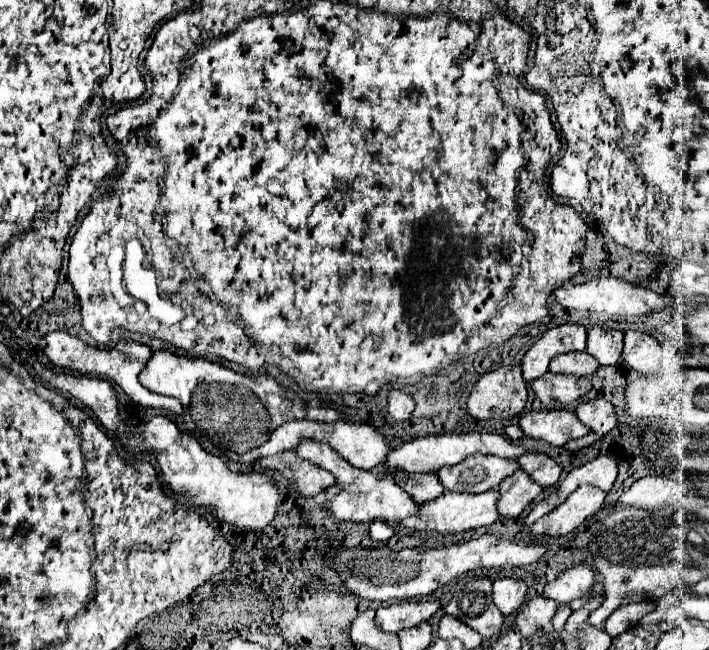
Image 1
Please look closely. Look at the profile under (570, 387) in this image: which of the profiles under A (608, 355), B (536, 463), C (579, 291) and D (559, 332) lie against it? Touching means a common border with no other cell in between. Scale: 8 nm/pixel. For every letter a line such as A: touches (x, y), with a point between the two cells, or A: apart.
A: apart
B: apart
C: apart
D: touches (539, 376)

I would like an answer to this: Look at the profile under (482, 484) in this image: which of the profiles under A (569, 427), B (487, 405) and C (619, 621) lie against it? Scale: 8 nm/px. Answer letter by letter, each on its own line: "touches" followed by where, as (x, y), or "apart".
A: apart
B: apart
C: apart

